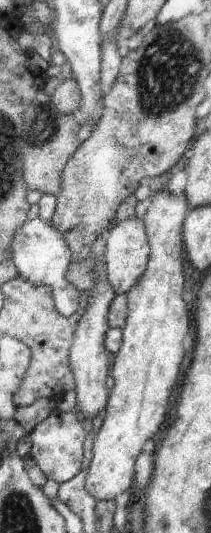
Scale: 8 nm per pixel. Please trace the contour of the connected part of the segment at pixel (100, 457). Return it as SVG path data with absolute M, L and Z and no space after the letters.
M168 190L160 191L149 199L148 210L144 216L144 224L149 242L147 269L140 280L125 294L128 312L124 328L121 330L122 344L120 350L112 357L110 375L114 378L114 386L109 392L106 414L100 431L95 436L93 458L89 464L85 478L86 490L97 500L115 500L118 495L132 490L134 482L134 465L136 458L143 451L148 439L159 437L160 424L168 412L168 398L178 384L180 364L184 362L184 338L190 330L188 311L190 306L182 297L184 290L183 222L187 217L188 203L185 198L173 198Z

